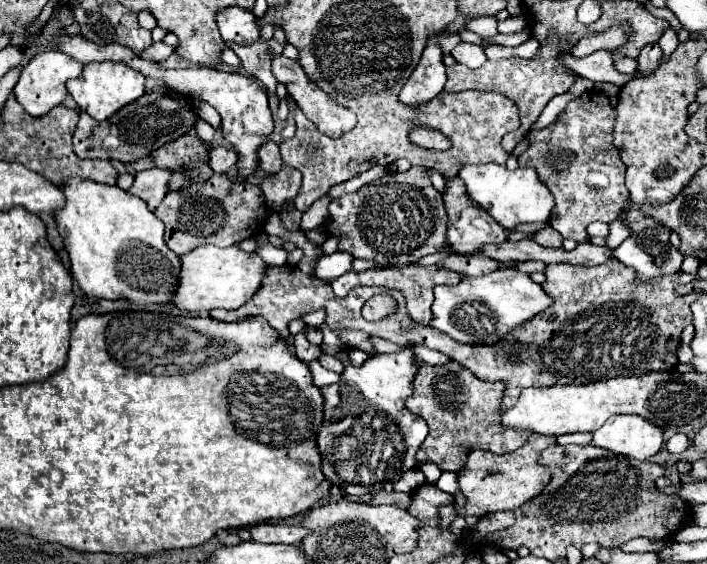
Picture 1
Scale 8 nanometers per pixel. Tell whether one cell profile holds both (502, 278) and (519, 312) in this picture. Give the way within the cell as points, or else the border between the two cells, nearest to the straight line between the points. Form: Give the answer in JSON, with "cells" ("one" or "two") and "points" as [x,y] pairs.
{"cells":"one","points":[[511,295]]}

